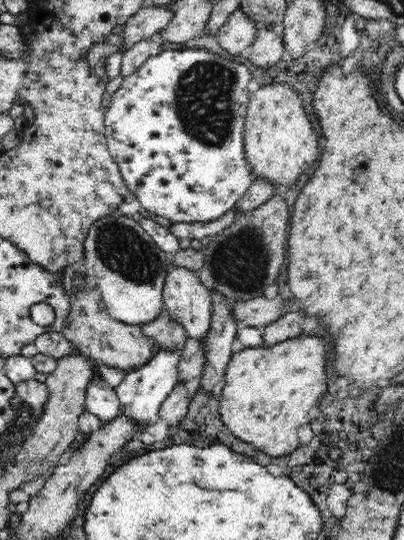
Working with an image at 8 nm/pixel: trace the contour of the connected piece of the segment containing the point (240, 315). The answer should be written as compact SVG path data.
M280 294L275 298L265 298L262 295L247 301L233 302L232 312L240 326L262 329L293 310L289 306L292 304L288 304L288 300L282 298Z

